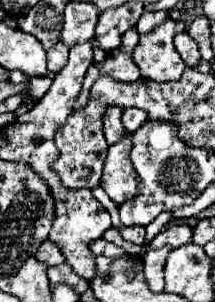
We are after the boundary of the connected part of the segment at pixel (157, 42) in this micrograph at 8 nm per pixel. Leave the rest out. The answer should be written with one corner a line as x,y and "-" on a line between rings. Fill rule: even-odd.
166,19
160,25
156,25
148,35
140,35
140,43
134,49
132,59
138,65
144,79
166,83
178,81
182,77
186,65
174,47
174,37
184,31
184,21

